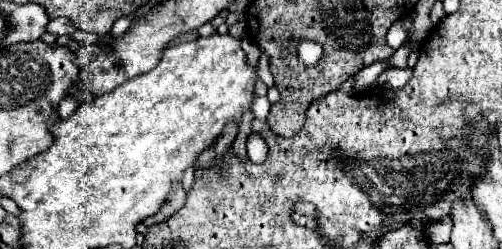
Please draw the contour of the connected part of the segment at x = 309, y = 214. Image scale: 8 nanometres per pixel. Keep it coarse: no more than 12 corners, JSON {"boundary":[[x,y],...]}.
{"boundary":[[297,202],[291,216],[295,224],[317,232],[317,208]]}

